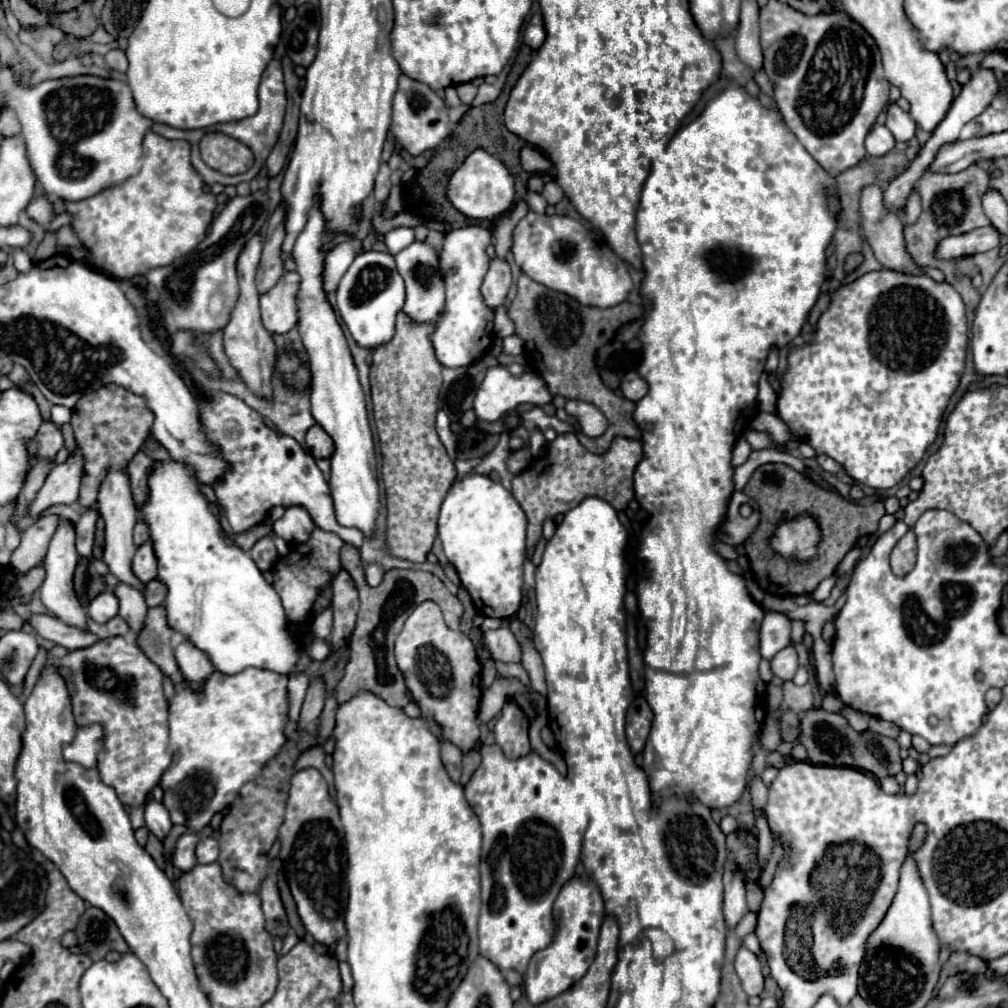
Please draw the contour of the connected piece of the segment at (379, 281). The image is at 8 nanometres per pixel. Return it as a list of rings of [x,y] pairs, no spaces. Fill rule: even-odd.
[[[365,251],[355,257],[347,273],[337,287],[337,309],[349,327],[353,339],[361,347],[379,347],[391,341],[395,333],[397,311],[403,309],[405,287],[403,277],[395,267],[395,259],[389,253]]]

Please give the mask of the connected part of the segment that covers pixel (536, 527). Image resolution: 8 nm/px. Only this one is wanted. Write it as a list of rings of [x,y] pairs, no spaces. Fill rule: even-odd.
[[[575,433],[557,435],[553,443],[547,445],[547,451],[533,459],[533,463],[511,481],[511,493],[523,507],[529,519],[527,527],[527,553],[529,557],[535,551],[537,541],[541,539],[543,521],[547,517],[555,517],[559,513],[565,513],[573,507],[577,507],[585,497],[599,497],[611,503],[615,511],[621,511],[629,505],[629,501],[635,497],[633,491],[633,473],[639,461],[643,459],[643,443],[639,439],[625,439],[617,437],[611,443],[611,449],[603,455],[589,453],[575,437]],[[627,471],[629,471],[629,483],[627,483]]]

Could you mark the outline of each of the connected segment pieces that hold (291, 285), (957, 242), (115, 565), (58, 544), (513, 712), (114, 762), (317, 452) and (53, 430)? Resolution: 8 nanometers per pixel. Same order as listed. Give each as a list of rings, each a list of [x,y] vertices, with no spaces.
[[[295,271],[283,273],[275,287],[265,291],[259,299],[261,319],[271,333],[289,333],[297,325],[295,295],[299,289],[299,275]]]
[[[991,225],[979,227],[965,235],[945,237],[937,247],[937,257],[953,259],[953,257],[967,257],[967,255],[975,255],[981,251],[989,251],[999,245],[999,239],[1001,235],[999,231],[995,231],[995,227]]]
[[[111,471],[107,473],[105,481],[101,483],[99,489],[99,513],[105,519],[105,549],[103,549],[103,561],[109,567],[109,571],[121,581],[127,583],[141,593],[145,591],[145,583],[139,583],[131,571],[131,561],[135,555],[135,543],[133,543],[133,527],[137,523],[137,507],[131,497],[131,485],[129,485],[129,475],[127,471]]]
[[[63,519],[49,543],[49,551],[47,551],[47,557],[43,561],[43,567],[47,571],[47,577],[43,581],[43,585],[39,587],[41,591],[41,601],[43,605],[63,623],[71,625],[71,627],[79,627],[79,629],[87,629],[87,613],[85,609],[81,607],[77,595],[75,595],[75,589],[73,589],[73,571],[77,567],[77,561],[79,561],[79,553],[75,549],[75,531],[73,527],[69,525],[67,519]]]
[[[509,699],[501,711],[501,717],[499,717],[495,729],[493,729],[497,745],[503,749],[503,753],[509,759],[517,759],[517,757],[531,753],[527,729],[529,729],[527,715],[513,699]]]
[[[125,637],[101,639],[91,647],[71,651],[63,659],[53,659],[53,663],[67,681],[77,725],[89,725],[89,723],[105,725],[107,741],[105,741],[105,751],[99,755],[99,765],[97,765],[103,783],[115,789],[123,805],[143,805],[147,793],[159,783],[161,775],[167,771],[173,757],[169,749],[167,699],[163,695],[161,669],[139,649],[139,645],[127,641]]]
[[[313,425],[307,431],[307,449],[315,459],[329,459],[333,455],[333,439],[327,435],[327,431],[319,425]]]
[[[43,421],[35,439],[29,443],[31,465],[37,461],[37,457],[45,457],[53,461],[61,447],[63,447],[63,437],[61,437],[59,427],[53,421]]]

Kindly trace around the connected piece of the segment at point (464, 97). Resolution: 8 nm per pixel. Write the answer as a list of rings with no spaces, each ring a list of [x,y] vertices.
[[[461,83],[461,85],[457,85],[455,89],[457,89],[457,95],[459,95],[461,103],[467,103],[467,105],[469,105],[469,103],[475,99],[475,95],[477,95],[477,87],[475,87],[473,83]]]

